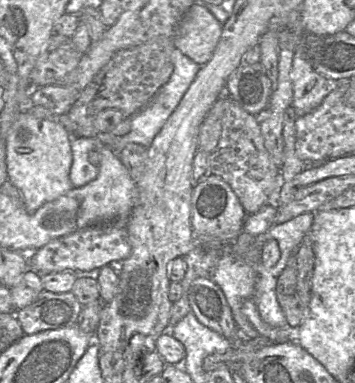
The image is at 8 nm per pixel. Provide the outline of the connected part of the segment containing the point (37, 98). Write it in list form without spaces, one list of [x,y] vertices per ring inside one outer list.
[[[49,85],[37,88],[31,95],[35,106],[43,106],[54,114],[61,116],[67,114],[80,94],[70,85]]]

